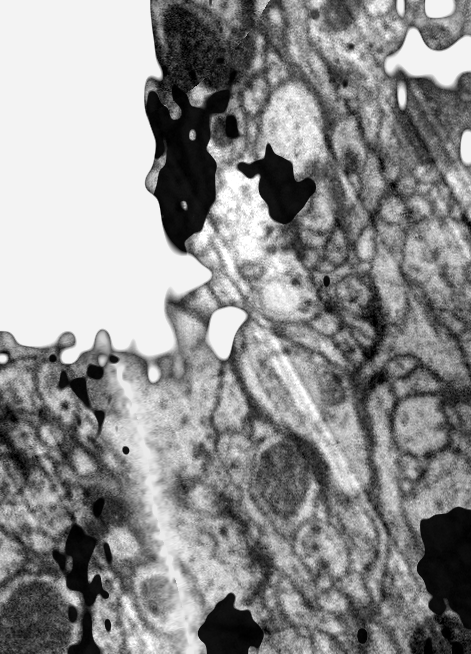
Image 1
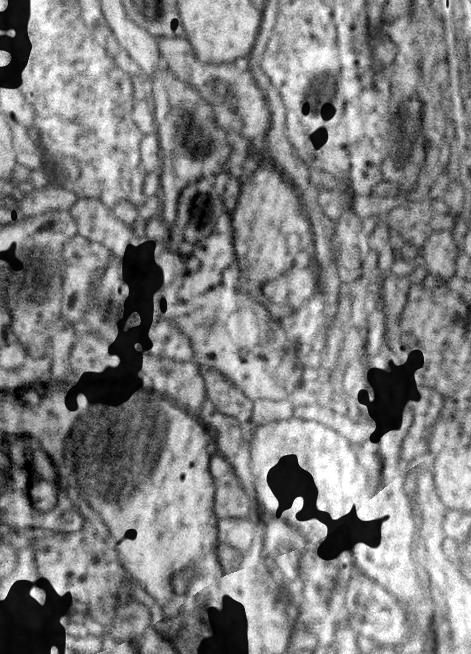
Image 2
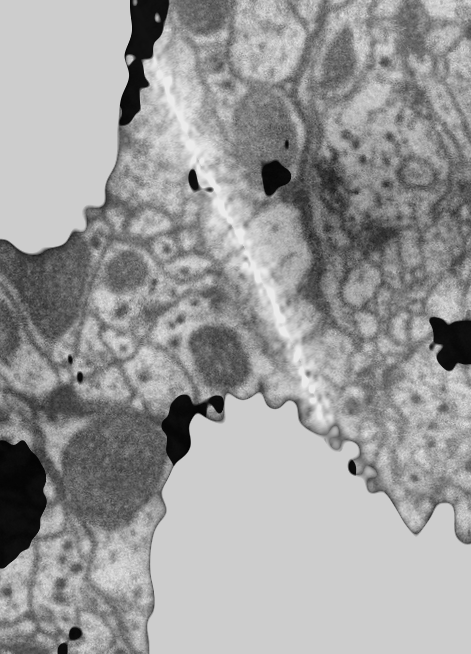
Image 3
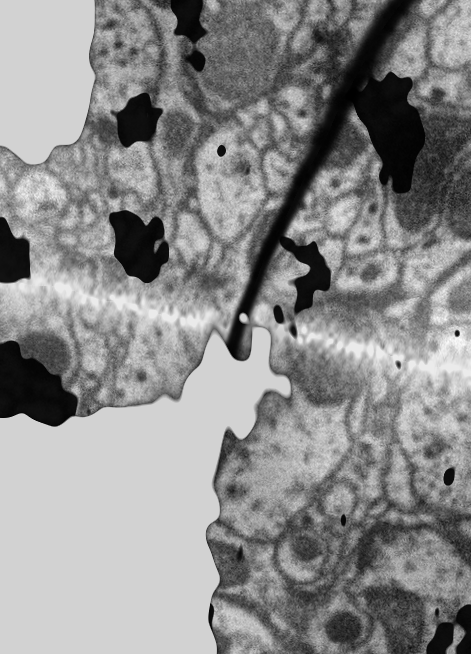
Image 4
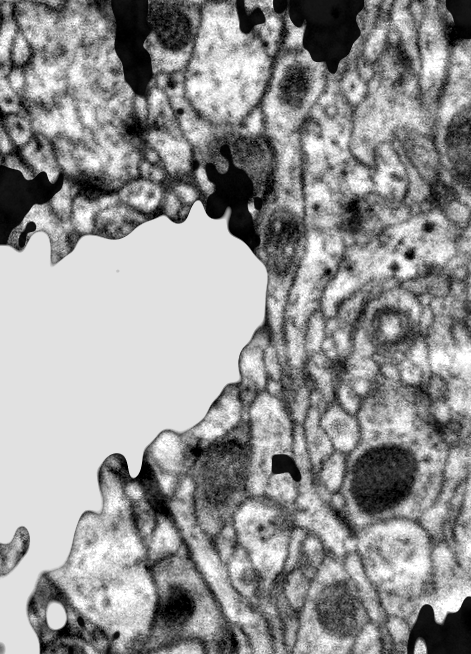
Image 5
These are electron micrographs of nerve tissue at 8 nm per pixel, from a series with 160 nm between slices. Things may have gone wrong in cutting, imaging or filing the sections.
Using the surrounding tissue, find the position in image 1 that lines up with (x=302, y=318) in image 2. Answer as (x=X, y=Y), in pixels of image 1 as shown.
(x=310, y=245)

